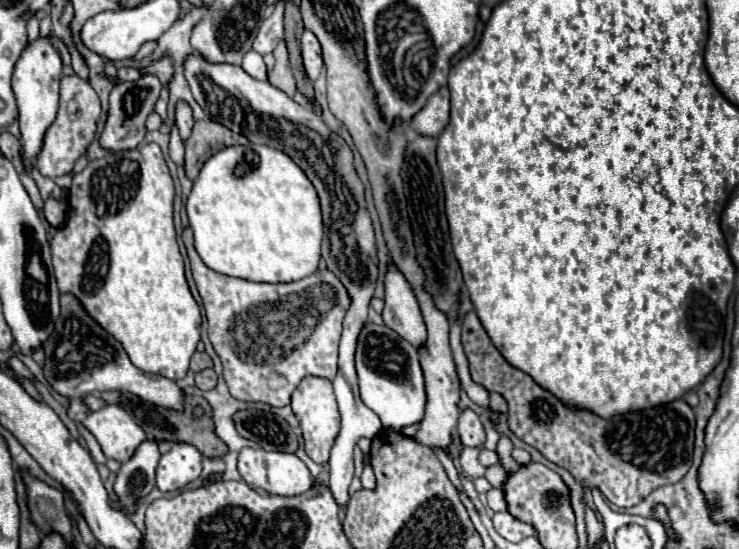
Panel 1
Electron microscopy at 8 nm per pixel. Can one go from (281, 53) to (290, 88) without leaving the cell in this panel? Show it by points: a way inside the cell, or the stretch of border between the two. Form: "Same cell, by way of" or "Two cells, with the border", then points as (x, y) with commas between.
Same cell, by way of (281, 71)

